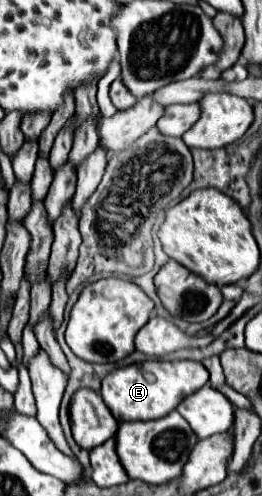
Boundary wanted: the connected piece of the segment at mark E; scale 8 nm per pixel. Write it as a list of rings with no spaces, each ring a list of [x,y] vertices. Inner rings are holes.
[[[147,360],[141,364],[131,364],[109,372],[101,382],[101,398],[117,422],[155,420],[167,416],[171,410],[177,408],[177,404],[185,396],[193,394],[207,382],[209,382],[207,368],[193,360],[175,360],[175,362]]]

